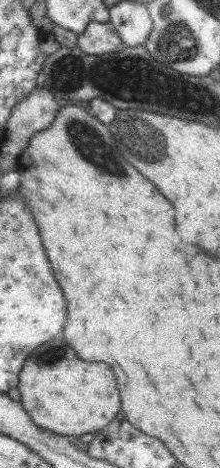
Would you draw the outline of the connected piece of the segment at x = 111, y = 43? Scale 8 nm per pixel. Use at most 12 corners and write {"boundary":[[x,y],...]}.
{"boundary":[[110,21],[79,33],[86,54],[120,51],[125,44]]}

